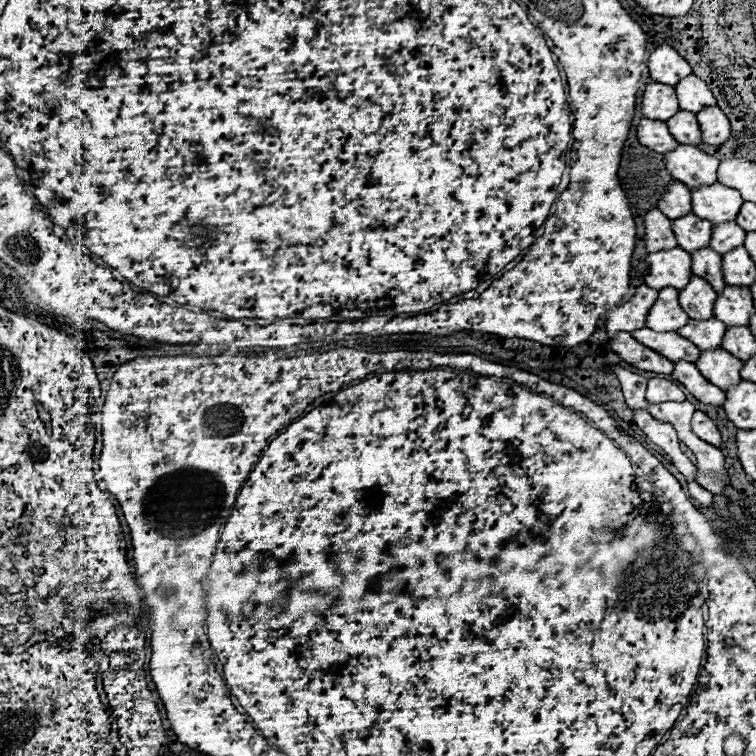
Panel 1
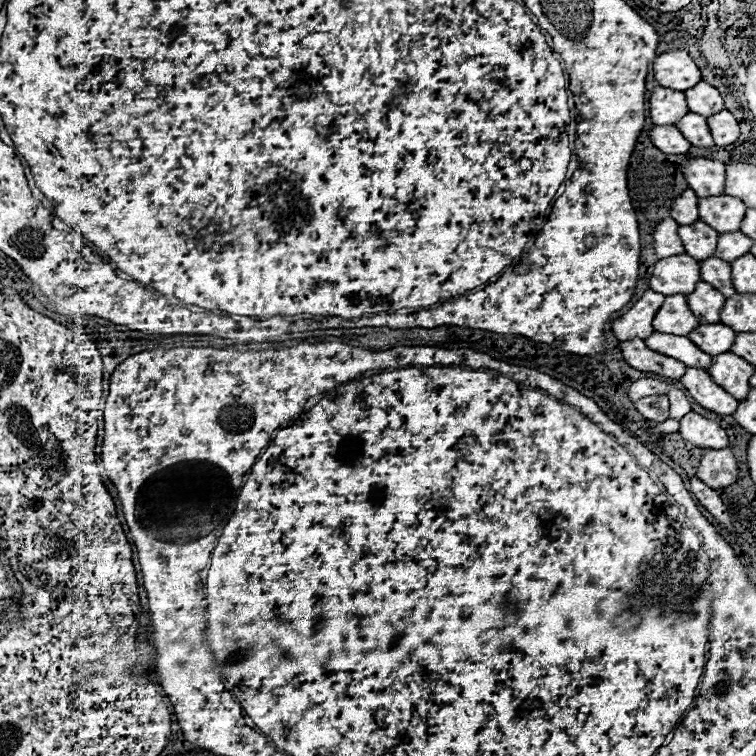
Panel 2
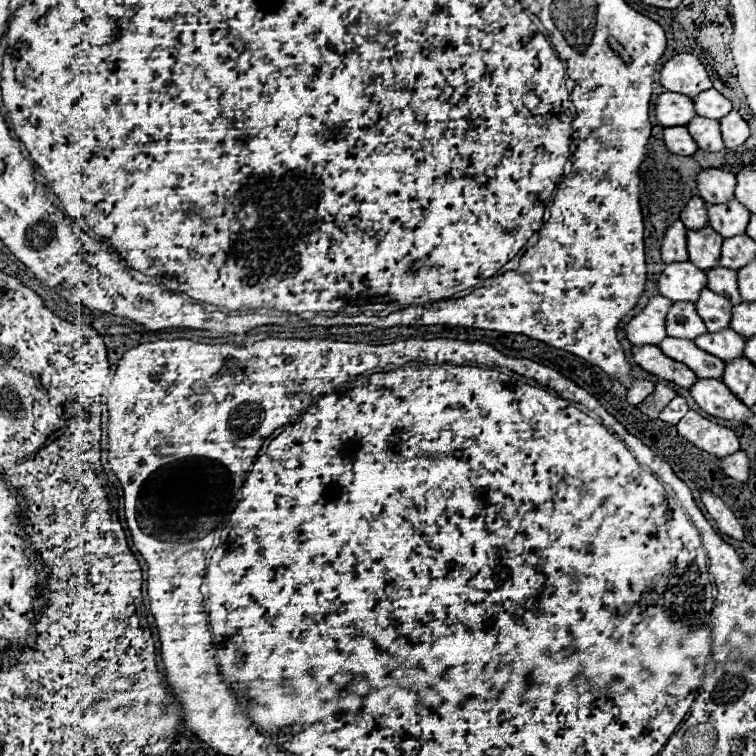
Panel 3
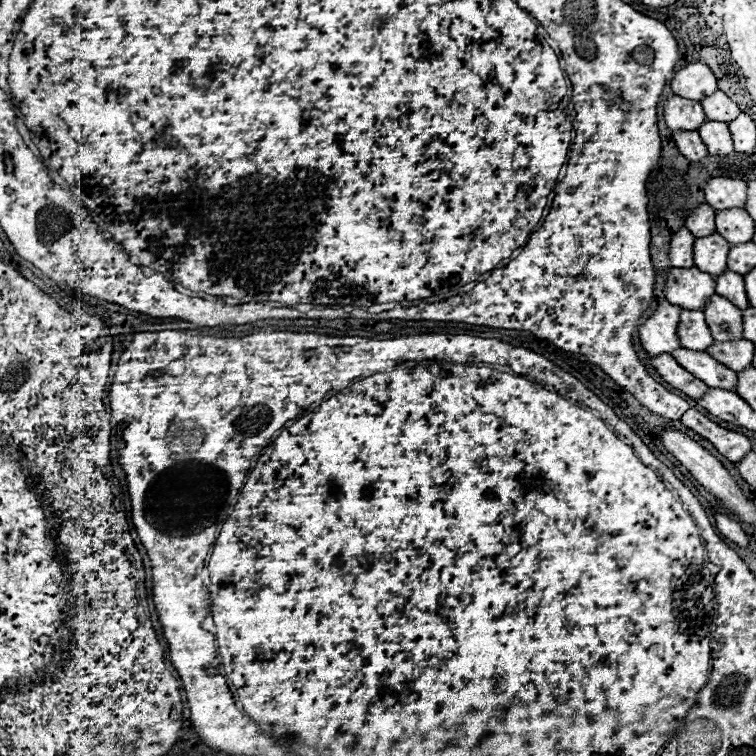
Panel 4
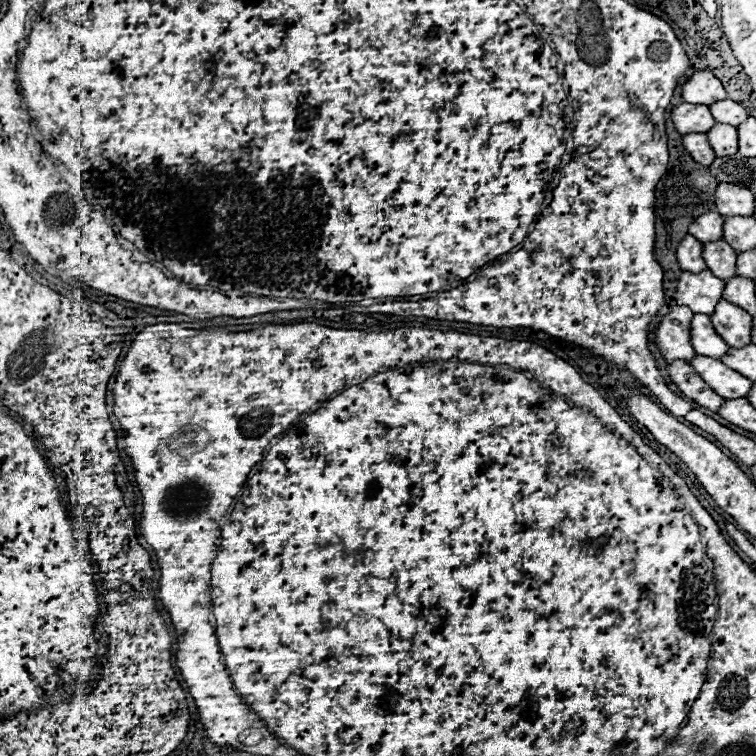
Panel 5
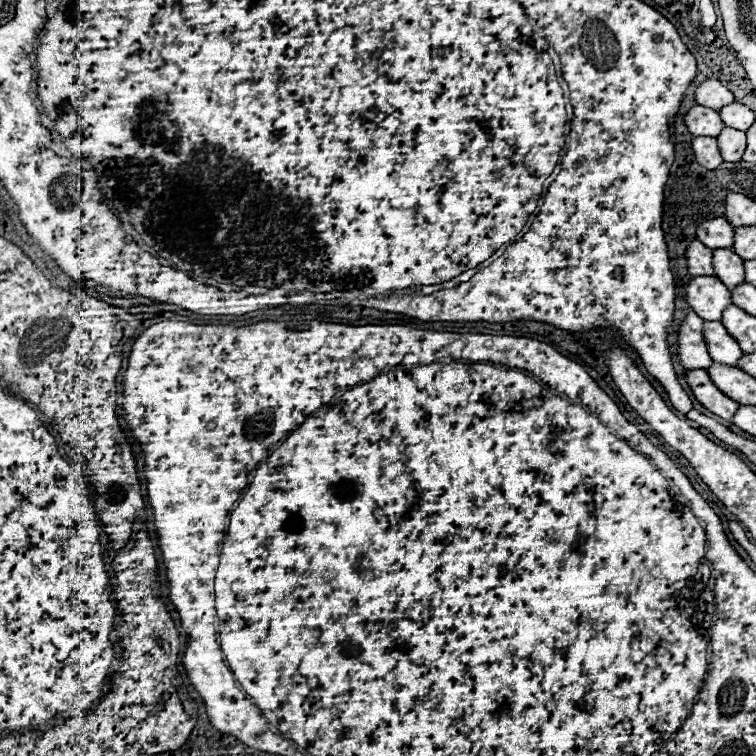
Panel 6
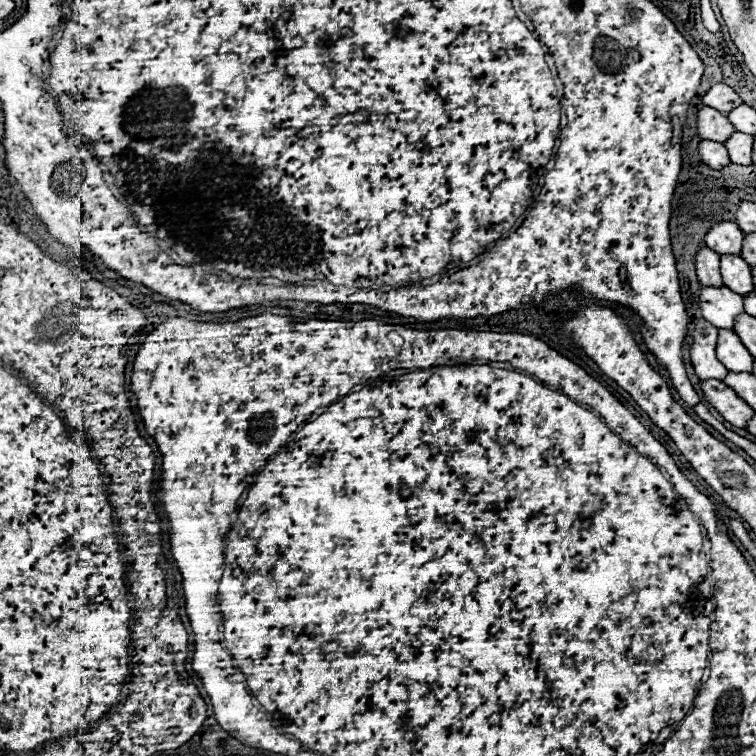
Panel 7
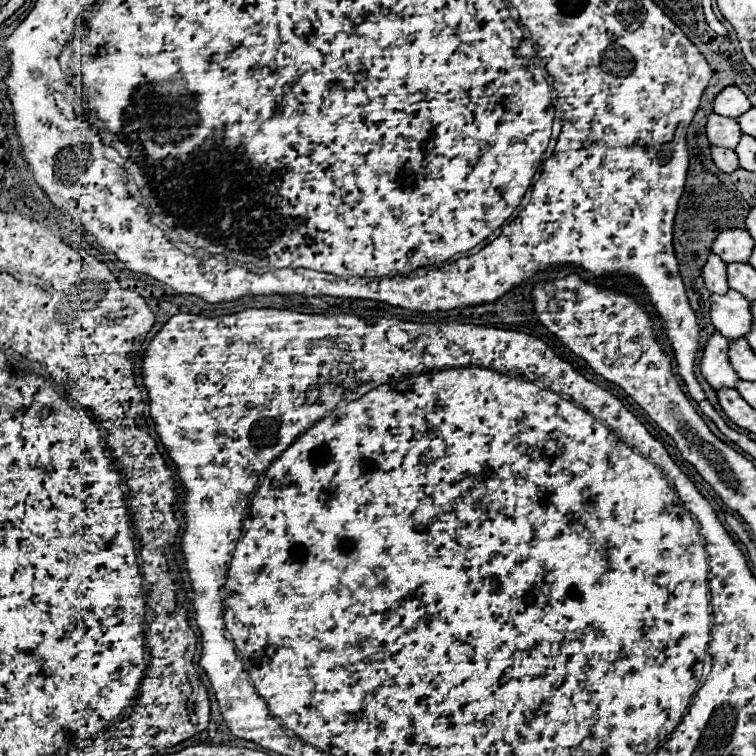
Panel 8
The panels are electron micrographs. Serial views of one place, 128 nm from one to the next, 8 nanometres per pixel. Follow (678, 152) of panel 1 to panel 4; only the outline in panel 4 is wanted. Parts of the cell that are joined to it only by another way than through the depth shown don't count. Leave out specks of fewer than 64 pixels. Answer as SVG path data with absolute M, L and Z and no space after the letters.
M710 178L706 188L706 202L714 210L744 208L746 204L746 182L736 178Z

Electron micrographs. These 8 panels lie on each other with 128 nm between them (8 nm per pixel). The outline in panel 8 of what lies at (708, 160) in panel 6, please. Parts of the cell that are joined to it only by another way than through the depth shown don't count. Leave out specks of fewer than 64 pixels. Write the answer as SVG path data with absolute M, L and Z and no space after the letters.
M712 146L712 160L726 174L730 174L730 172L734 172L734 170L740 168L738 166L738 156L734 154L734 150L728 150L728 148Z

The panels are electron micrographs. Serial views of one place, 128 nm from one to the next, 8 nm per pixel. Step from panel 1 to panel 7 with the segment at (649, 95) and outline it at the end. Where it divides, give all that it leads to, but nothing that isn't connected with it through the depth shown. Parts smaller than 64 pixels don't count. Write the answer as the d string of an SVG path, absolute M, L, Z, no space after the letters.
M704 106L698 112L698 136L702 140L714 140L714 142L726 142L730 134L734 134L734 126L730 126L730 120L720 114L714 108Z

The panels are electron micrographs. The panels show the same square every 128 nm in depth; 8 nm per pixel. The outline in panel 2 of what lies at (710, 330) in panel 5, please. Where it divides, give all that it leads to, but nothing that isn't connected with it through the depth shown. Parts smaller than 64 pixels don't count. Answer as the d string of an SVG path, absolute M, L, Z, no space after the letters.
M682 294L666 296L660 312L654 318L654 328L658 332L666 332L666 334L686 336L690 330L696 330L698 326L700 326L700 322L698 322L698 318L694 318L694 314L688 308L688 302Z

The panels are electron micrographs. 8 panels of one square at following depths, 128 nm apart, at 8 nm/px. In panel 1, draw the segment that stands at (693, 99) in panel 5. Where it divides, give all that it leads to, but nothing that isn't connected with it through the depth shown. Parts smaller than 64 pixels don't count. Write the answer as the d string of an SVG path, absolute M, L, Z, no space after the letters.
M662 44L650 52L648 68L654 82L668 86L676 86L682 78L692 74L690 64L668 44Z

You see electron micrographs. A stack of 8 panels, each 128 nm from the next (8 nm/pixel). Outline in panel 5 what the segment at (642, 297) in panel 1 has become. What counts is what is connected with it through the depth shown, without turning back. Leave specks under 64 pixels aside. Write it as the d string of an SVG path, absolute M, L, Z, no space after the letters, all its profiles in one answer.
M670 306L670 314L664 316L660 326L654 330L654 340L658 344L660 354L666 362L694 358L696 352L690 342L690 322L692 322L690 310L686 306Z

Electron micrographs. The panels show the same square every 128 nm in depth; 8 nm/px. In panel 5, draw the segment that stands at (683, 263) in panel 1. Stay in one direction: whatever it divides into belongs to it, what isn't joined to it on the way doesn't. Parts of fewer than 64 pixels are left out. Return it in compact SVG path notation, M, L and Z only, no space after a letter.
M708 270L700 274L682 272L674 300L682 306L688 306L694 314L710 316L714 312L714 306L722 300L722 290L724 282Z

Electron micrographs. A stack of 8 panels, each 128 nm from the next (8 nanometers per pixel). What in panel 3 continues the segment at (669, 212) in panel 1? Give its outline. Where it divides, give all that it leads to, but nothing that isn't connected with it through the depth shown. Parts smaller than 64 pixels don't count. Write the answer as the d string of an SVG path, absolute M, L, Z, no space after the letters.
M694 196L688 200L686 208L680 212L680 220L684 222L684 226L688 230L702 230L708 222L706 218L706 202L702 202L702 198Z

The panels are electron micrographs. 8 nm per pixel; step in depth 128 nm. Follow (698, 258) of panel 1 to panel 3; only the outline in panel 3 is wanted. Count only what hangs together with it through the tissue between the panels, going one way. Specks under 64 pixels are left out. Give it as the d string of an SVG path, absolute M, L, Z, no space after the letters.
M714 266L708 272L708 288L720 296L726 296L732 304L740 304L740 292L738 292L738 274L734 270L726 270L722 266Z

